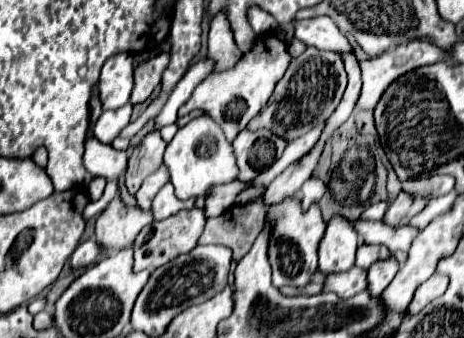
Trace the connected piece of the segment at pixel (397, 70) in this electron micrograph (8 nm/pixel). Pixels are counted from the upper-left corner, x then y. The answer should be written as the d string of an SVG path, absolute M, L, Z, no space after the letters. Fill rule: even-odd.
M409 42L405 46L397 46L393 50L387 50L385 54L359 62L363 74L363 88L357 108L375 108L391 82L411 70L435 64L439 60L441 54L437 54L437 48L429 46L429 42Z

